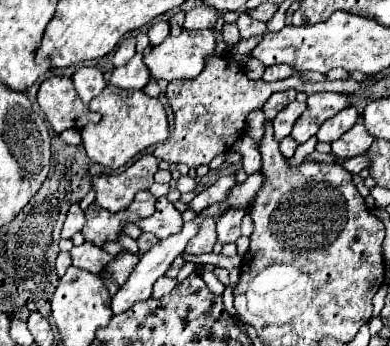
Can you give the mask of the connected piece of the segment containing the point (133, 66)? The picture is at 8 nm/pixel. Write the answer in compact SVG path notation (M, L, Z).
M135 54L125 66L119 66L113 70L109 82L113 86L125 88L125 90L129 90L129 88L139 90L149 82L149 78L151 78L151 72L143 62L143 54Z

